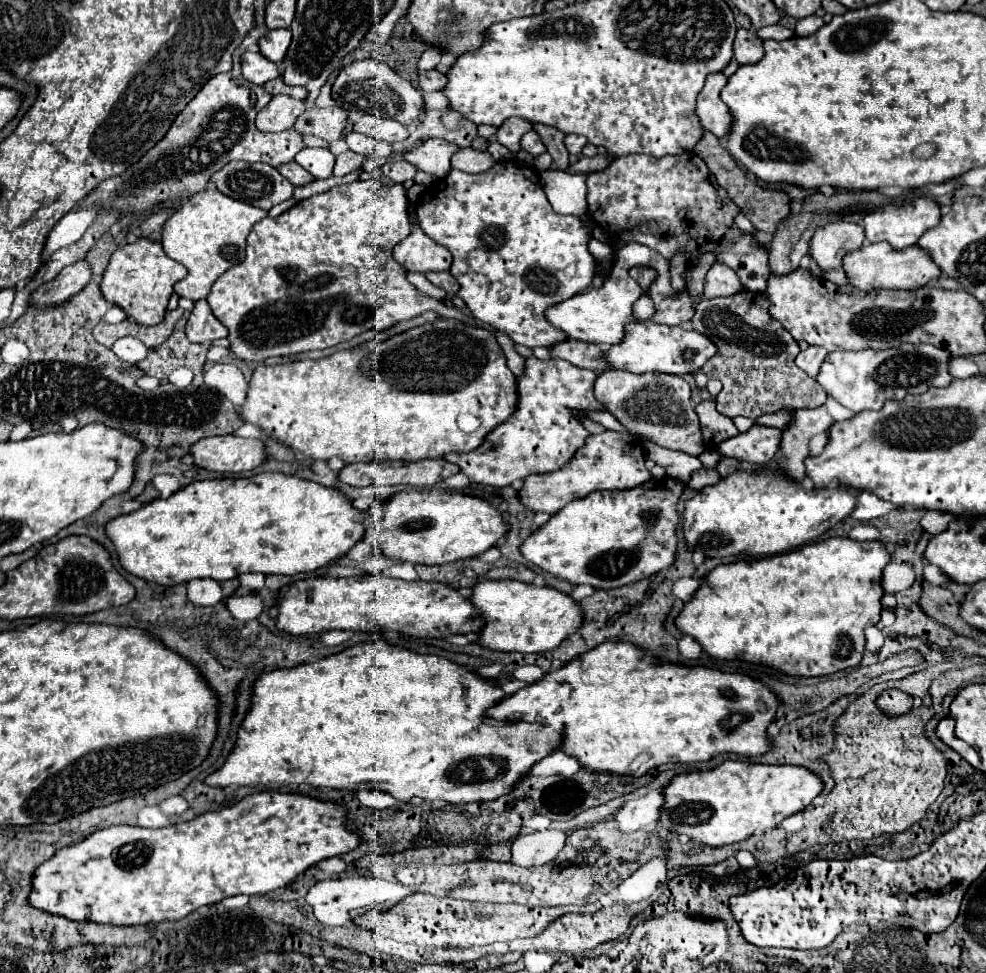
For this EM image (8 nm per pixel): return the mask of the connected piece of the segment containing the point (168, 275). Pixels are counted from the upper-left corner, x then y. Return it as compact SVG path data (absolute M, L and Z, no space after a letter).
M141 237L137 239L137 243L119 247L111 255L111 261L101 281L101 289L103 289L103 297L119 305L129 315L131 321L135 319L137 323L143 325L157 325L167 311L169 297L173 295L173 285L185 279L185 275L187 275L185 265L169 259L159 241Z

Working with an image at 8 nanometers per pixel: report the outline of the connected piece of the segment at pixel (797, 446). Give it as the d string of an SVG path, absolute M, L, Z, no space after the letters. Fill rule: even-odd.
M821 405L817 409L797 409L795 423L789 431L783 431L783 445L781 445L781 469L787 471L795 481L803 487L811 489L811 481L805 473L805 459L807 459L807 443L813 435L827 431L833 425L833 417L827 413L827 407Z

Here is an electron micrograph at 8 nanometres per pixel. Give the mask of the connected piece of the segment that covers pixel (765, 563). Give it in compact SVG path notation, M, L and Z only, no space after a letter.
M833 537L773 557L725 563L705 577L695 597L683 607L675 625L717 659L763 663L797 677L831 675L861 663L865 649L863 631L877 625L881 619L881 597L885 595L881 577L889 561L891 555L881 541L861 543L849 537Z

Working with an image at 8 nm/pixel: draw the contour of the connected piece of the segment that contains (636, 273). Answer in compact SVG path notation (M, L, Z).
M633 267L631 269L631 277L643 287L643 291L647 291L649 285L657 279L657 271L653 271L649 267Z

